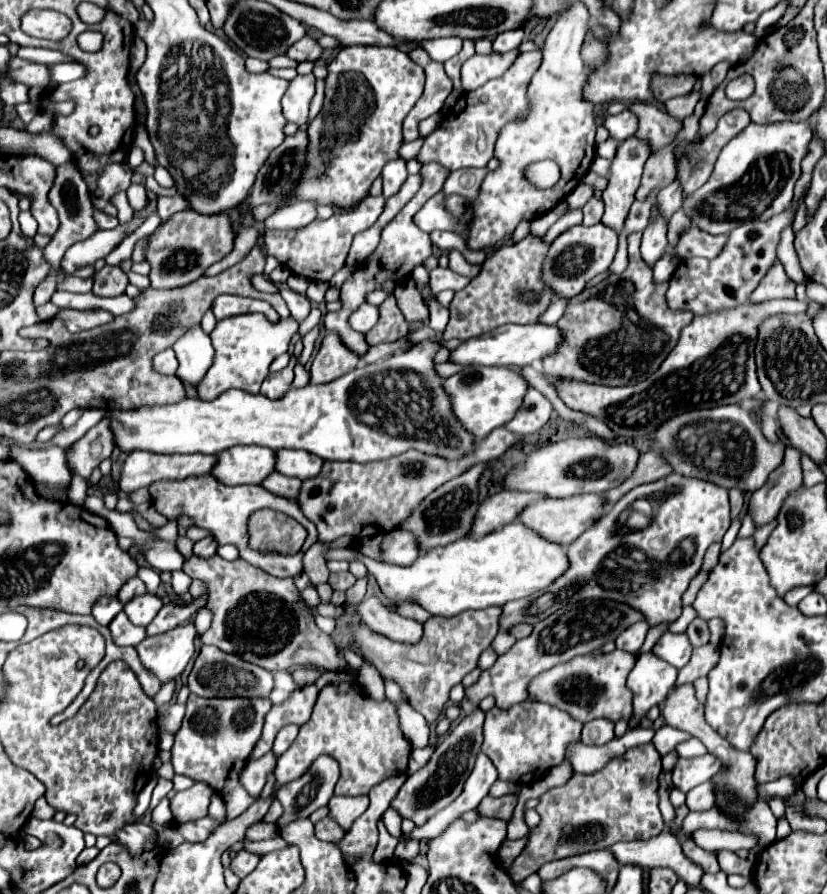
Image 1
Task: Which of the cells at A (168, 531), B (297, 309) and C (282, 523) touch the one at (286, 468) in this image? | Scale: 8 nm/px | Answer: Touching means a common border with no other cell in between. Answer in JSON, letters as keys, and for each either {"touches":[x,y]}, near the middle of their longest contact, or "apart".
{"A":"apart","B":"apart","C":"apart"}

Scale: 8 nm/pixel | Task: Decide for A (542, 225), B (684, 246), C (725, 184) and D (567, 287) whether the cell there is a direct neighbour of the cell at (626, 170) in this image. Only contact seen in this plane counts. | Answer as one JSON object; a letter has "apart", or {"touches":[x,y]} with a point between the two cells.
{"A":"apart","B":"apart","C":"apart","D":{"touches":[609,226]}}

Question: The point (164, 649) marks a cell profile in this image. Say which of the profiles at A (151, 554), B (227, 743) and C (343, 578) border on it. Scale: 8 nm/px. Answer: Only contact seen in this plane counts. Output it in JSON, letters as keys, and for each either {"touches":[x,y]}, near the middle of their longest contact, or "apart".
{"A":"apart","B":"apart","C":"apart"}

